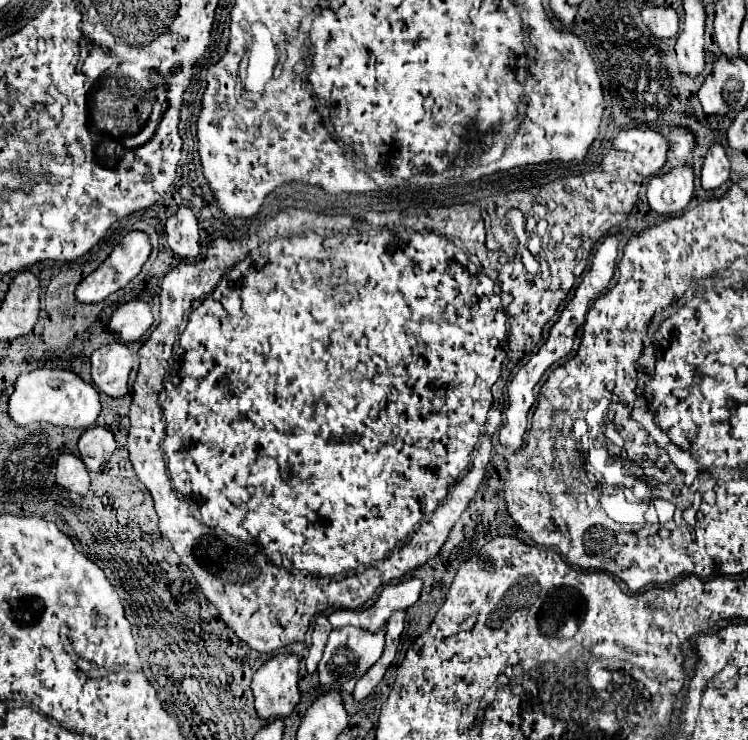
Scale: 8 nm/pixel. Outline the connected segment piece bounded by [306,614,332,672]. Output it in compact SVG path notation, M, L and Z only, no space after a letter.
M320 614L316 618L316 624L314 624L314 632L312 632L312 646L310 646L310 654L306 658L306 668L308 672L316 672L316 664L320 662L320 656L322 656L322 650L324 650L324 644L328 640L328 634L332 630L332 624L328 622L328 616L326 614Z

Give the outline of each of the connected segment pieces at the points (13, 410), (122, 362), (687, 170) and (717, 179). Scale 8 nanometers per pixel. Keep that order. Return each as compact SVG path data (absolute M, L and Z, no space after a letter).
M36 368L36 370L30 370L30 372L18 376L18 380L14 384L14 392L8 402L8 414L20 426L26 426L30 422L48 422L54 426L86 430L90 426L94 426L94 422L100 414L98 390L92 384L84 382L72 370Z
M112 342L98 348L92 356L92 380L100 392L122 398L128 392L128 376L134 366L134 354L128 344Z
M676 166L648 180L648 204L658 214L678 214L686 208L694 194L692 166Z
M712 142L704 156L702 166L702 188L716 190L720 188L730 174L730 160L726 156L726 148L722 142Z

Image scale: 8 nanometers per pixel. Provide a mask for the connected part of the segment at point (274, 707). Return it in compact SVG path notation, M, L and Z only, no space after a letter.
M282 652L266 660L252 676L252 692L256 698L256 712L264 720L286 718L300 702L298 690L300 656Z

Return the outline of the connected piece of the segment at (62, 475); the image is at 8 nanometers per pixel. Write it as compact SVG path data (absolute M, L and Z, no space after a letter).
M62 454L56 466L56 482L76 494L86 494L90 486L90 474L86 464L74 454Z

